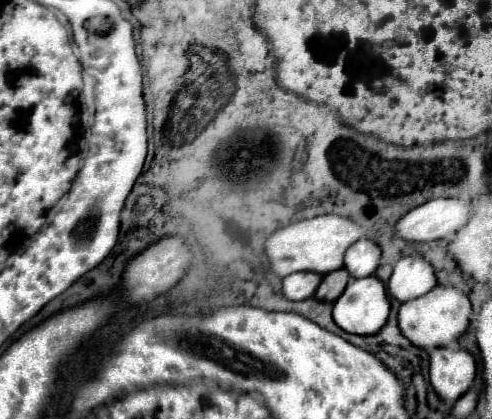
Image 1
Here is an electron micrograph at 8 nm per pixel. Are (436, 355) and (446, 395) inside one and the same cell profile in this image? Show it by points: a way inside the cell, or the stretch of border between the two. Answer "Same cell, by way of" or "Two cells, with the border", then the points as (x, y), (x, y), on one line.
Same cell, by way of (437, 382)

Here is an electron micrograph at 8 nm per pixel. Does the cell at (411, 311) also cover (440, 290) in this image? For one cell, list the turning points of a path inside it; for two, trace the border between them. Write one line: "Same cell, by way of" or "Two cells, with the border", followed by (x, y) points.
Same cell, by way of (416, 303)

